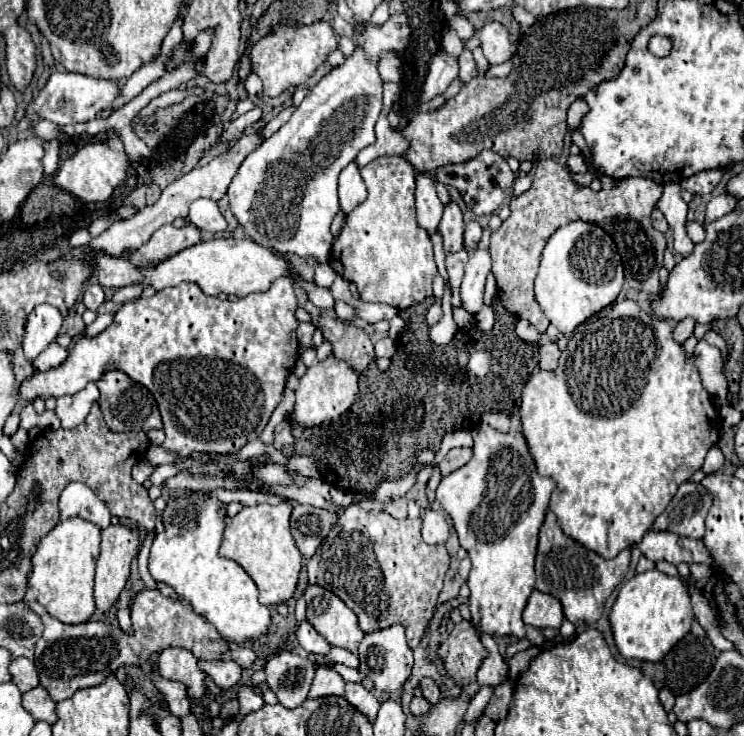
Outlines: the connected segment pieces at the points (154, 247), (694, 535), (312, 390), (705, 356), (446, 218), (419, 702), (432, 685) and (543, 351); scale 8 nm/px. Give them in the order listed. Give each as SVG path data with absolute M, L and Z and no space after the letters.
M163 225L153 233L153 237L143 247L133 251L131 263L135 267L155 267L157 263L197 243L199 243L199 229L195 225L185 225L183 229Z
M683 483L665 511L655 519L653 531L683 533L691 539L701 539L705 533L705 517L711 507L711 495L701 483Z
M333 355L327 357L325 361L319 361L315 367L307 369L307 373L301 377L301 385L295 391L295 409L293 409L293 423L303 425L303 427L315 427L325 421L331 421L345 413L357 397L357 387L359 385L359 375L355 369L351 369L347 363L337 361Z
M699 341L693 353L693 361L697 371L701 373L703 387L715 401L717 409L727 405L727 377L725 377L725 365L721 359L721 351L707 341Z
M449 201L443 209L443 217L439 223L439 233L443 237L445 253L455 253L463 249L463 213L455 201Z
M413 697L413 701L411 701L411 713L413 713L413 717L421 719L429 709L431 709L431 705L423 697Z
M423 679L423 681L419 683L419 687L421 687L421 691L423 691L423 697L425 697L431 705L435 705L435 703L439 701L439 685L437 685L433 679Z
M555 341L541 343L541 347L539 347L539 367L553 371L557 367L559 355L561 355L561 351L559 351L559 347L557 347Z

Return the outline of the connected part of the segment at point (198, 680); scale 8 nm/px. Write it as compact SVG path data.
M167 647L159 653L159 673L163 679L181 681L191 699L207 695L205 673L197 667L197 659L185 647Z

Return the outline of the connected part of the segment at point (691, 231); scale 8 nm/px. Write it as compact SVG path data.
M687 221L687 223L685 223L685 229L687 229L687 235L689 235L689 239L691 239L693 243L701 243L701 241L705 239L705 229L703 229L703 225L699 225L699 223L695 223L695 221Z

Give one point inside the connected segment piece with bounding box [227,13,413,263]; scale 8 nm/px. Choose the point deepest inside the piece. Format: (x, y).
(284, 195)

